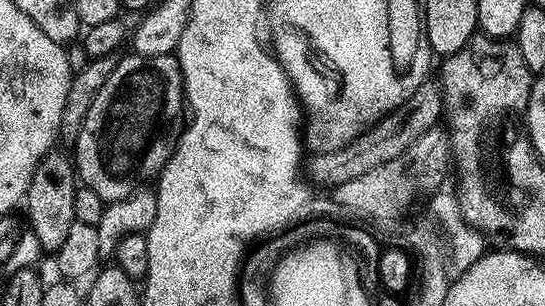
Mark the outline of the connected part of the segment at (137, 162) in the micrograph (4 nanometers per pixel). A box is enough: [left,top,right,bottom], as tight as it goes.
[74,52,186,203]

